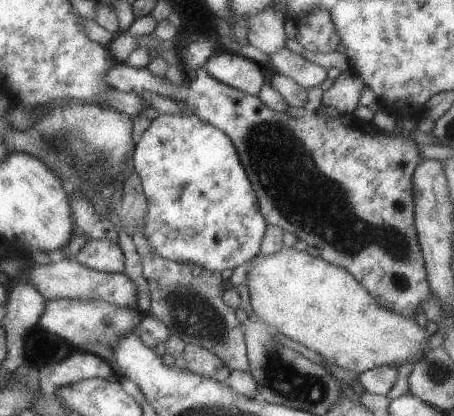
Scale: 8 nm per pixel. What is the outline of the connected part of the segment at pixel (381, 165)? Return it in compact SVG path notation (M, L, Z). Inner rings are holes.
M117 62L107 71L105 79L111 88L123 92L155 93L181 101L201 121L226 133L237 149L268 225L277 225L305 241L309 247L319 249L321 258L349 271L381 307L415 319L421 303L434 299L415 229L413 173L424 157L415 141L405 135L417 129L418 121L405 117L396 121L403 133L388 133L380 130L373 121L360 120L353 114L340 114L334 118L309 111L304 117L294 118L267 107L260 96L243 93L213 79L204 67L194 75L187 75L183 84L175 85L167 77L153 75L147 68Z

